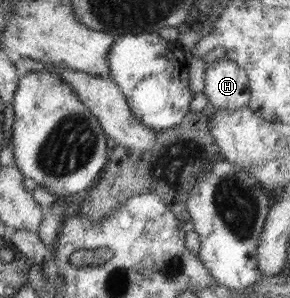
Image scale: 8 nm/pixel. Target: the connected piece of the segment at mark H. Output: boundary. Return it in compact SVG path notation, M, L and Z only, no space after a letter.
M226 57L207 64L204 90L208 101L221 110L248 106L251 87L246 72Z

